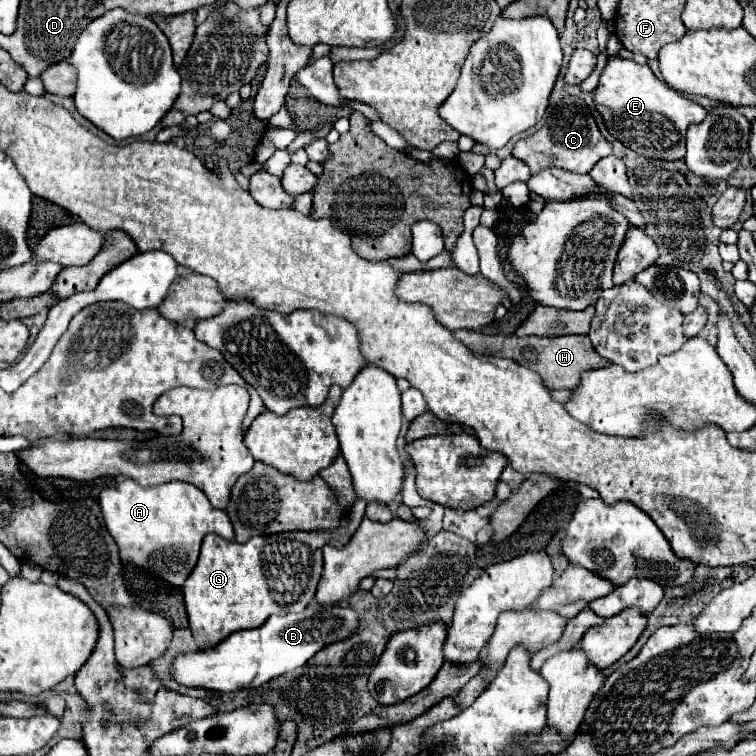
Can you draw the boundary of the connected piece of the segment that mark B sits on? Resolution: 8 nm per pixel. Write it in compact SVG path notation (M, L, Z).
M311 603L301 613L271 615L263 627L235 631L221 643L195 653L181 653L169 667L171 677L185 687L203 687L215 691L237 691L261 687L277 675L303 667L315 651L327 643L347 639L357 629L357 613L349 607L325 607Z

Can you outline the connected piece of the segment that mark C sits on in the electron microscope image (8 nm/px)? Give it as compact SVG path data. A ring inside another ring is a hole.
M565 97L549 115L545 125L531 137L519 139L513 147L513 157L529 165L531 175L537 175L543 169L559 167L571 173L589 173L597 161L611 153L611 145L599 133L593 115L579 97Z

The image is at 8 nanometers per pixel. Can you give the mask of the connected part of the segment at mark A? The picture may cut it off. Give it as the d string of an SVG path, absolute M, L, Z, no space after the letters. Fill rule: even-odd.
M125 479L117 487L101 491L99 505L107 531L119 545L121 559L131 561L177 587L183 585L193 571L201 541L207 533L233 539L233 525L227 513L215 509L207 495L191 483L169 481L159 487L143 487L133 479Z

